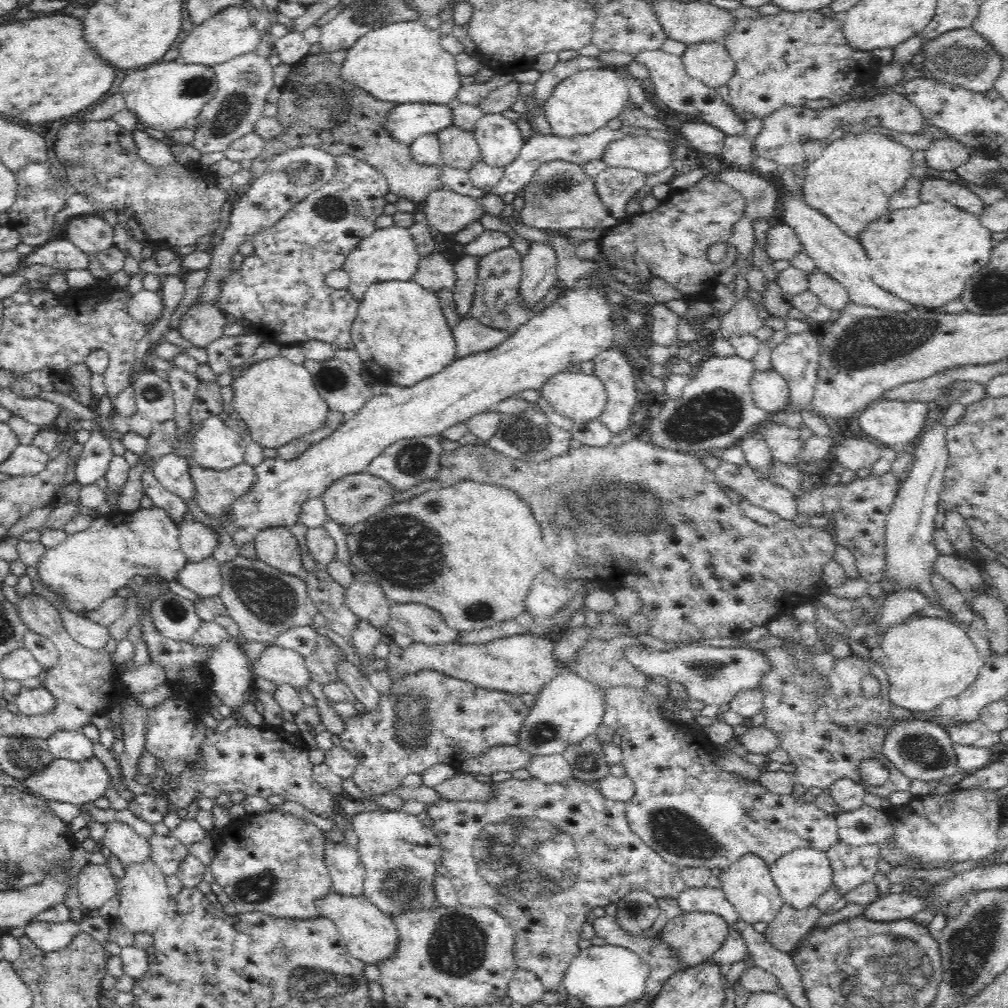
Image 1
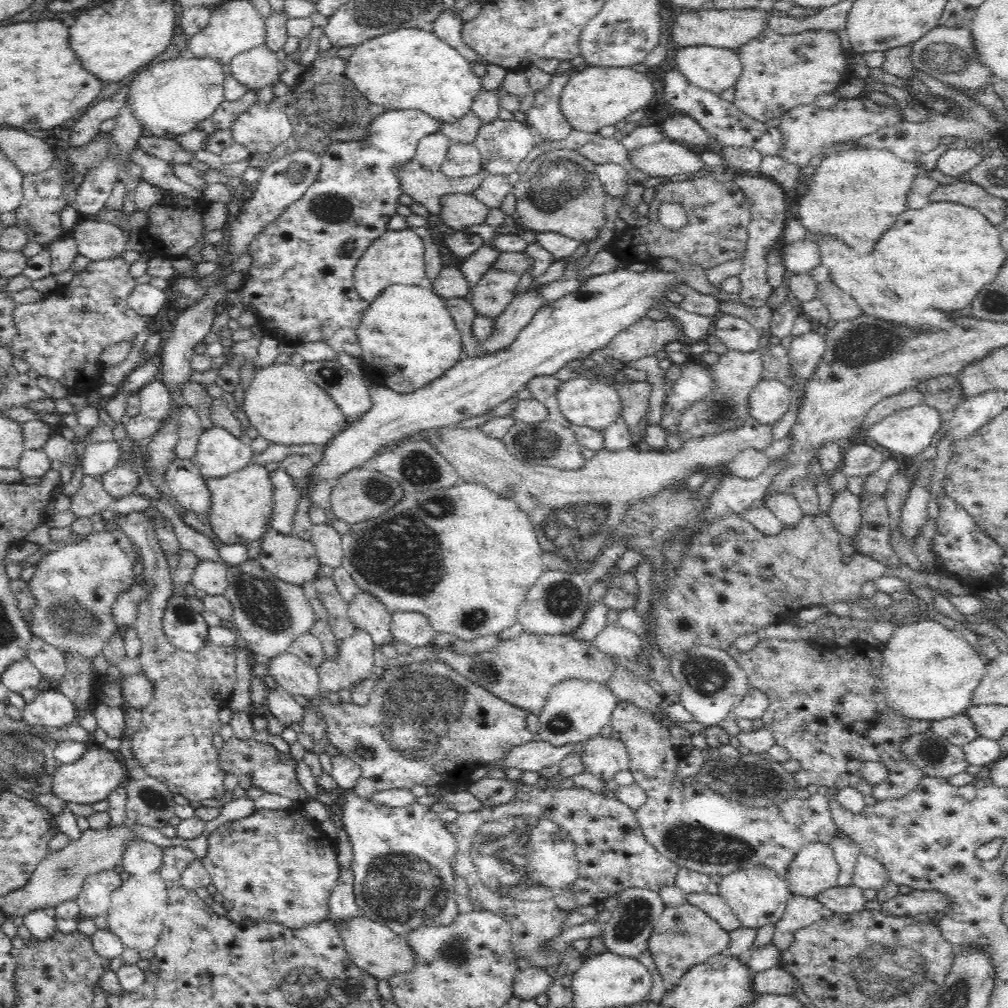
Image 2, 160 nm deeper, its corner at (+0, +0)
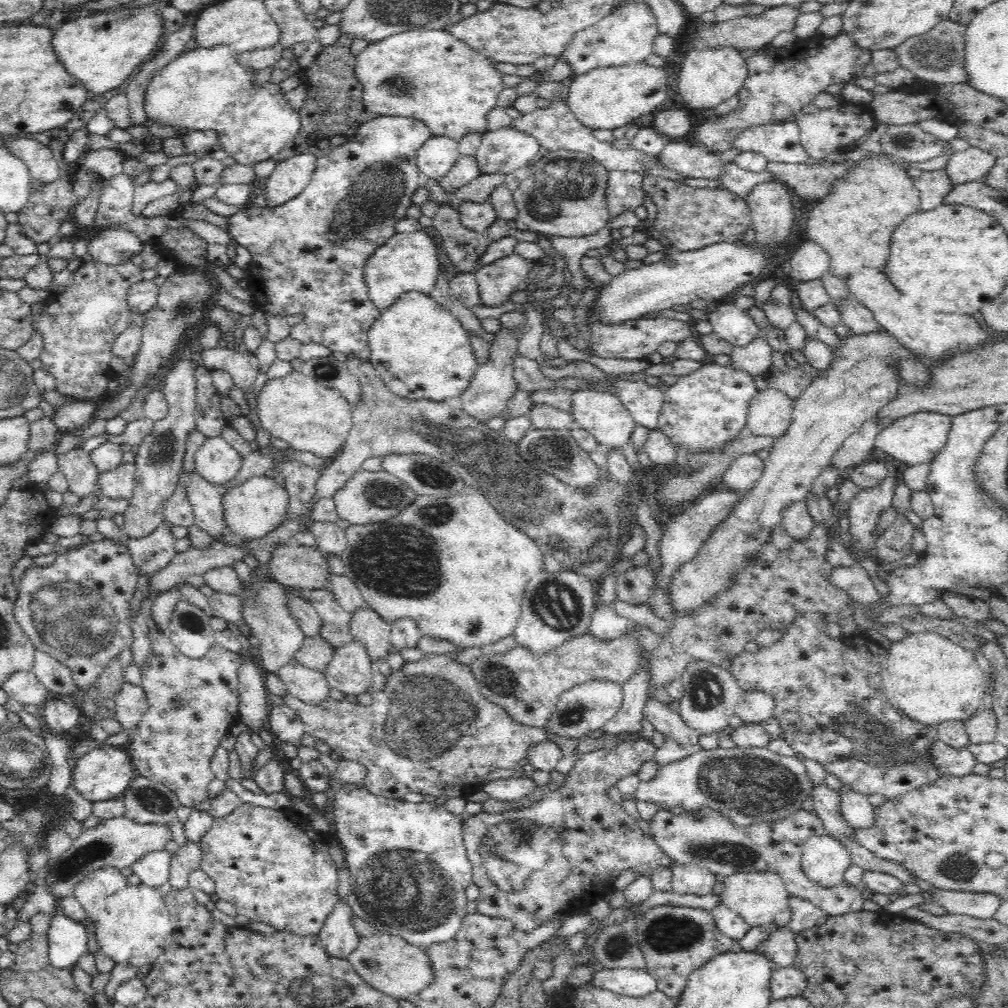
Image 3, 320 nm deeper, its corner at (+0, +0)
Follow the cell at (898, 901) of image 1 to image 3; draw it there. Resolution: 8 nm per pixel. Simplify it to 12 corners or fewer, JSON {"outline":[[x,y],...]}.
{"outline":[[970,891],[930,894],[948,913],[993,918],[1004,900]]}

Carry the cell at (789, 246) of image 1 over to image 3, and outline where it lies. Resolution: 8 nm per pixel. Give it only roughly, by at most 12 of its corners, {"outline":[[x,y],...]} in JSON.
{"outline":[[805,241],[790,260],[790,277],[800,283],[822,279],[829,254]]}

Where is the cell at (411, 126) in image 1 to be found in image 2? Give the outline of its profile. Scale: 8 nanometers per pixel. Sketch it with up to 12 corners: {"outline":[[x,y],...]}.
{"outline":[[416,109],[332,142],[248,245],[265,335],[362,359],[354,271],[396,168],[442,124]]}

